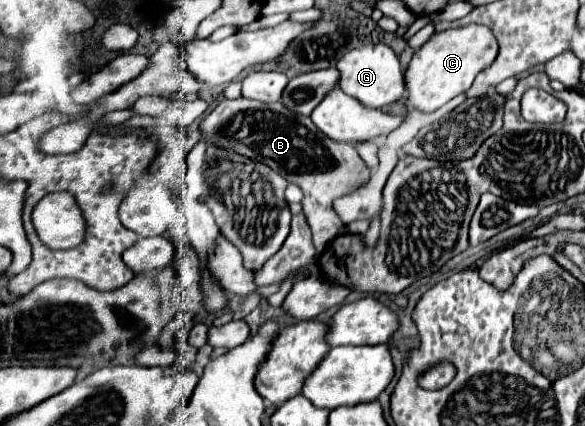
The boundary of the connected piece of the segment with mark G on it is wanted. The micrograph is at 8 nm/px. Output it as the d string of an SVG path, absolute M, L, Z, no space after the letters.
M368 43L368 45L362 45L360 49L352 49L336 63L336 69L340 73L338 87L344 93L356 97L364 107L378 109L382 105L398 101L404 93L402 67L400 67L398 57L394 55L394 51L388 45Z

